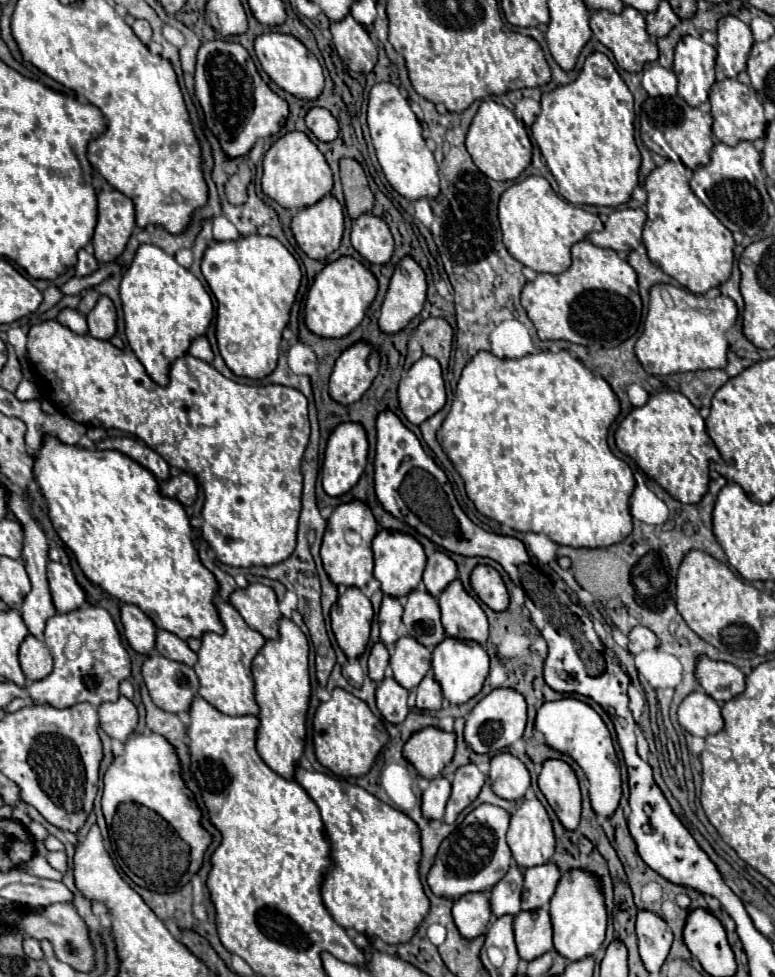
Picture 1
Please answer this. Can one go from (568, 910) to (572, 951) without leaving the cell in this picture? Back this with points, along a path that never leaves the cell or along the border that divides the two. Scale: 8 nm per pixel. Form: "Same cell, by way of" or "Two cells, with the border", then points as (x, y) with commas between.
Same cell, by way of (581, 931)

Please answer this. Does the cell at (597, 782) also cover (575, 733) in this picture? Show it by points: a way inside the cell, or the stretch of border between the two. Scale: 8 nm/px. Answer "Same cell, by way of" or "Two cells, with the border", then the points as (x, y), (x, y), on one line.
Same cell, by way of (590, 757)

